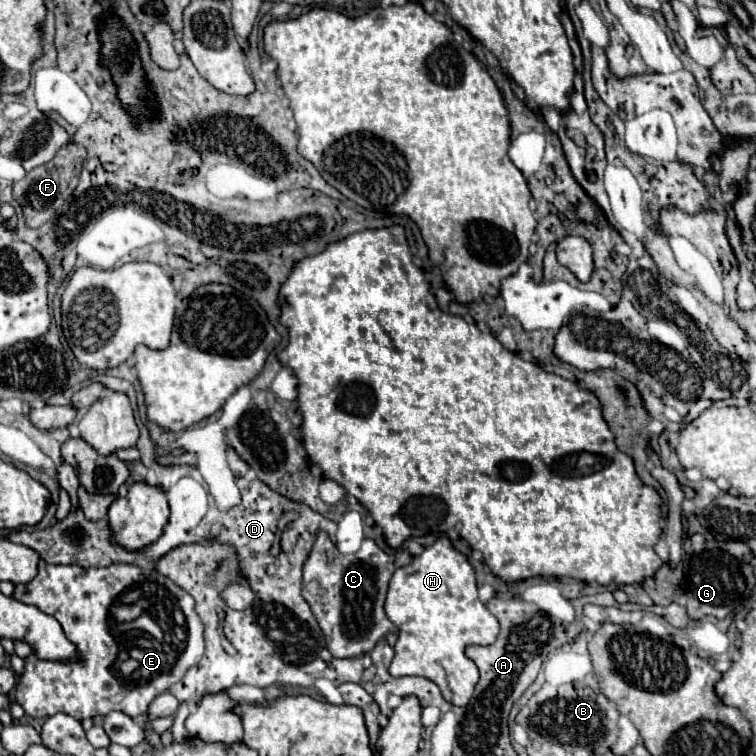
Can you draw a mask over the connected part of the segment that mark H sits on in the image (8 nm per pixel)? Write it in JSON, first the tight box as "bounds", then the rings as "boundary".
{"bounds":[384,537,500,707],"boundary":[[[448,537],[436,539],[434,545],[426,547],[418,557],[412,559],[412,563],[400,567],[394,571],[388,595],[384,603],[386,615],[390,621],[398,627],[398,641],[394,645],[394,659],[390,663],[390,675],[402,677],[402,675],[420,675],[436,683],[444,695],[444,699],[456,707],[468,705],[474,687],[478,683],[478,667],[474,661],[466,657],[468,645],[492,645],[498,637],[500,625],[498,619],[486,609],[486,605],[478,599],[476,591],[476,577],[474,569],[468,563],[468,559],[458,553]]]}

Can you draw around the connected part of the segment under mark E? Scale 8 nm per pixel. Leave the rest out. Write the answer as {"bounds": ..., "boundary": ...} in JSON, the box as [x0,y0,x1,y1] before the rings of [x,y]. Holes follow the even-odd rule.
{"bounds":[14,561,204,721],"boundary":[[[40,561],[38,575],[30,583],[16,585],[14,599],[56,617],[66,637],[76,643],[80,651],[80,659],[74,663],[40,661],[34,655],[26,659],[24,675],[16,685],[16,703],[22,705],[30,717],[50,717],[60,711],[78,721],[106,715],[108,711],[124,711],[130,717],[144,715],[152,699],[180,681],[184,673],[204,655],[204,623],[194,611],[192,597],[154,569],[140,569],[136,565],[84,569],[80,565],[48,565],[46,561]],[[124,607],[144,609],[144,613],[132,621],[118,621],[112,615],[112,609]],[[116,695],[120,695],[120,701],[112,701]]]}

